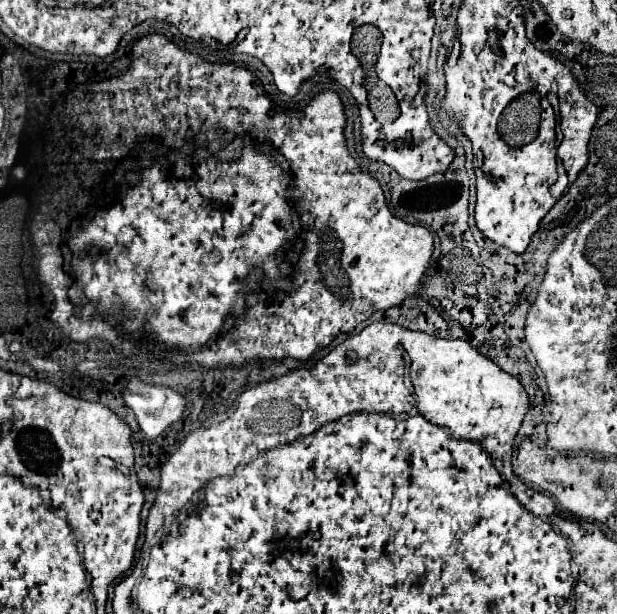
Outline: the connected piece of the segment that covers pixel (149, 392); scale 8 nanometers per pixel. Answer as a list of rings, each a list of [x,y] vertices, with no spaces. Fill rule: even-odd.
[[[136,378],[124,390],[126,404],[134,410],[138,426],[146,438],[160,436],[184,412],[184,396],[162,386],[144,384]]]

